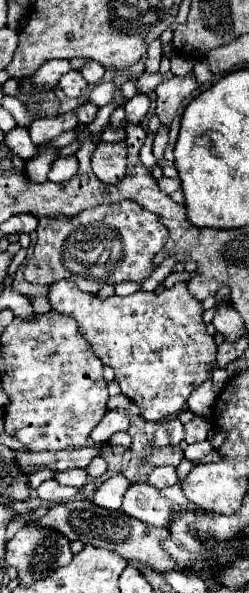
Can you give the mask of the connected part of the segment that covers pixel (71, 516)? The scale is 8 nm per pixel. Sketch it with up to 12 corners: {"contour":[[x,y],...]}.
{"contour":[[86,499],[52,505],[38,523],[160,573],[182,567],[164,527]]}

